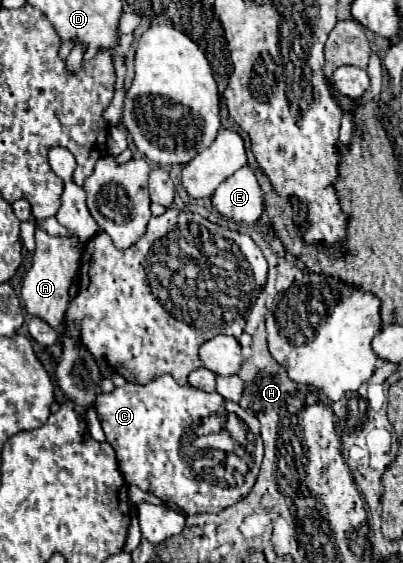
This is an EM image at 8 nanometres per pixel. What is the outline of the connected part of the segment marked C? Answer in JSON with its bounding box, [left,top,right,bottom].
[96,373,264,515]

